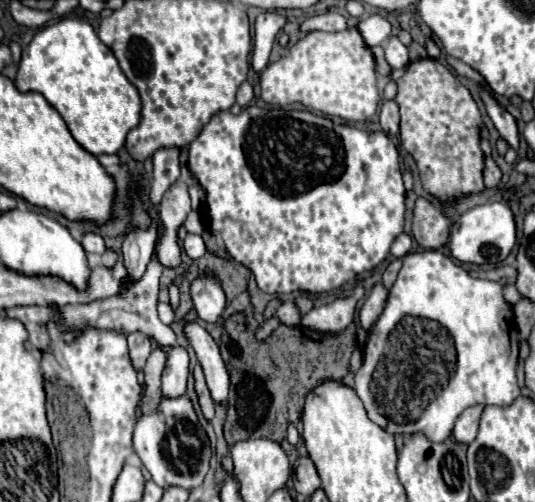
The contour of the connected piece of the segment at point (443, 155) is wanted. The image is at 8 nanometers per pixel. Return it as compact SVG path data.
M424 58L418 62L410 62L406 66L406 74L396 80L398 94L396 104L400 106L400 141L408 154L416 160L422 186L436 196L440 202L446 202L450 198L460 198L468 194L476 194L484 190L482 182L482 168L484 168L484 154L480 150L480 110L468 92L466 86L462 86L456 76L434 58Z

